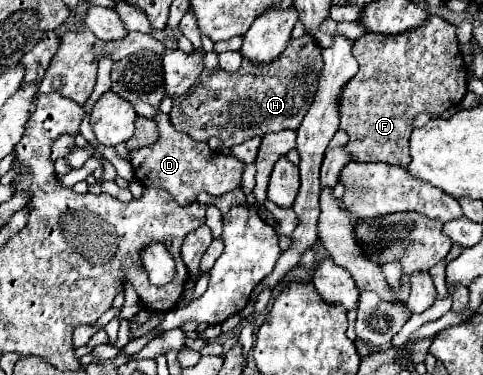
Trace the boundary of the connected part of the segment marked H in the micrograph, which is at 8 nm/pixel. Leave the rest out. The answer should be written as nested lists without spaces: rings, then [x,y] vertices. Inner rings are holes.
[[[303,35],[291,39],[279,59],[267,67],[243,61],[237,73],[217,69],[205,75],[191,93],[171,109],[171,123],[175,129],[195,137],[197,141],[219,137],[225,147],[235,147],[251,137],[261,137],[263,133],[299,129],[317,91],[323,69],[321,51],[323,49],[309,35]]]

